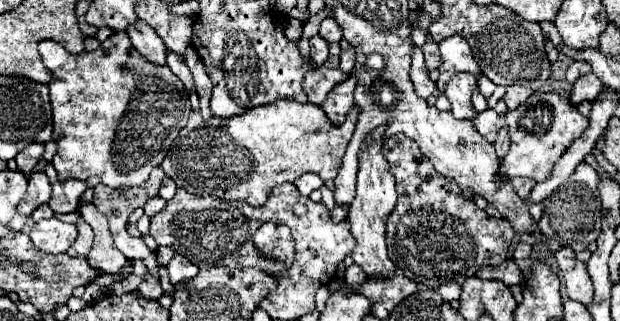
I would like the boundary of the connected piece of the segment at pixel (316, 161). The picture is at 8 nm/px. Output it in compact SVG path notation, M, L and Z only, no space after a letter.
M278 99L240 117L204 121L192 113L172 149L166 153L164 173L188 193L216 195L224 201L244 201L260 207L270 191L282 183L294 183L304 173L316 173L324 181L336 179L344 149L356 129L360 107L354 105L342 125L334 125L320 105Z

